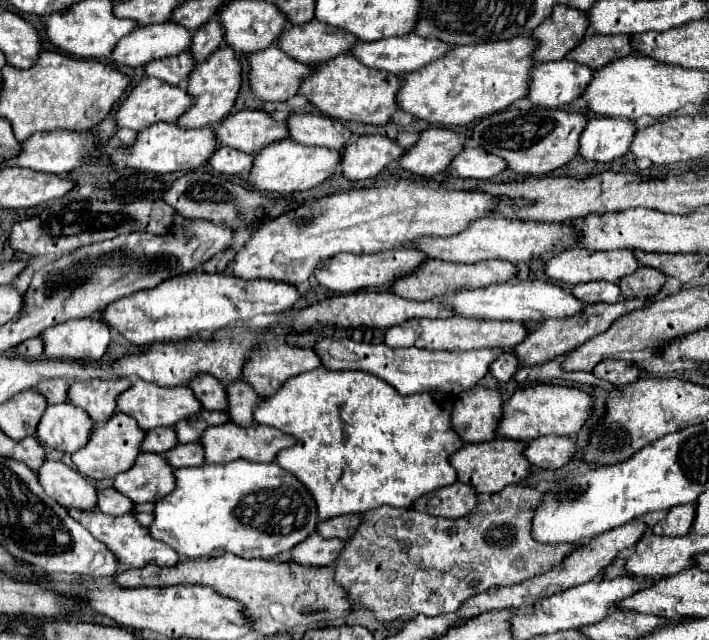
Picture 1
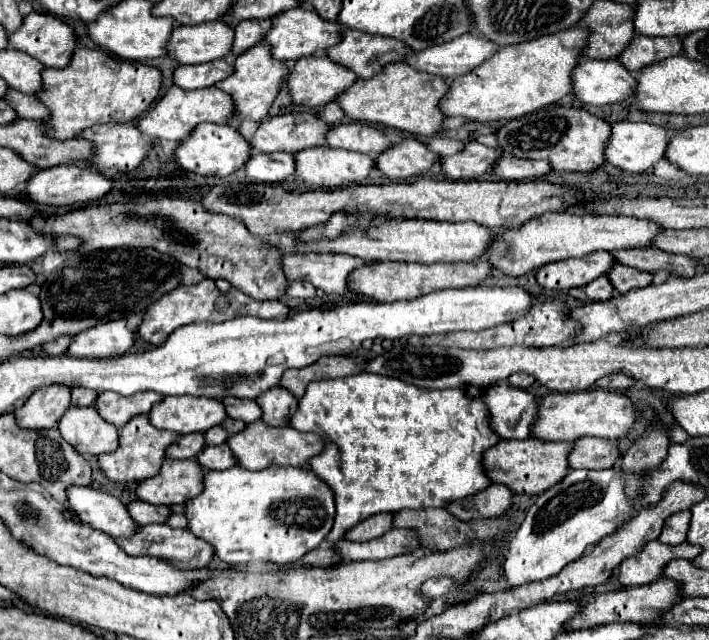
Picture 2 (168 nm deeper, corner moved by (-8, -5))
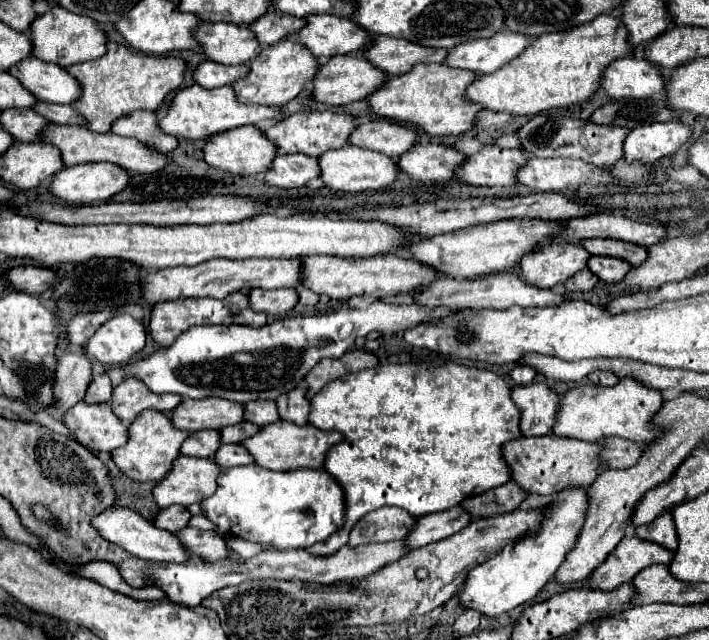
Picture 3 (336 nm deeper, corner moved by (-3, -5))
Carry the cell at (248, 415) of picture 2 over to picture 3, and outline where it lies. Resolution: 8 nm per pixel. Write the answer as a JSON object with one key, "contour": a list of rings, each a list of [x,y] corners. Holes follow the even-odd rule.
{"contour":[[[251,401],[243,405],[243,419],[251,421],[259,427],[267,423],[275,423],[279,419],[279,413],[275,411],[275,401]]]}

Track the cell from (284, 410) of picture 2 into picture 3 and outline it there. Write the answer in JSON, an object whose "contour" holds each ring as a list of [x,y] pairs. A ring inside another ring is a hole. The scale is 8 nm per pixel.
{"contour":[[[299,385],[289,393],[279,395],[277,411],[283,421],[291,421],[295,425],[305,425],[309,415],[309,401],[305,399],[305,387]]]}

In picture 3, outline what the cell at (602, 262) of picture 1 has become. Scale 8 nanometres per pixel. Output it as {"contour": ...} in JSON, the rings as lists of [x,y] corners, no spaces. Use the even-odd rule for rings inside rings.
{"contour":[[[549,243],[547,247],[541,247],[539,251],[521,259],[521,277],[529,285],[551,289],[583,271],[589,257],[591,253],[587,253],[587,249],[579,243]]]}

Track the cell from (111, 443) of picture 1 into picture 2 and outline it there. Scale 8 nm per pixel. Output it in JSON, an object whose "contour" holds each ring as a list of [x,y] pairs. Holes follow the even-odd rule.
{"contour":[[[136,415],[120,431],[120,447],[116,451],[112,451],[112,453],[100,455],[100,467],[116,483],[148,479],[148,477],[156,475],[160,471],[164,455],[166,455],[166,447],[170,447],[178,437],[180,435],[176,435],[174,431],[162,431],[162,429],[152,427],[152,423],[150,423],[150,419],[146,415]]]}

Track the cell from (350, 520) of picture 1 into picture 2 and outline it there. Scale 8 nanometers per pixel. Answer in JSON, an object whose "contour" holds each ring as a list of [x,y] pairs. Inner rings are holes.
{"contour":[[[378,513],[378,515],[372,515],[366,521],[358,523],[356,527],[352,527],[346,533],[346,539],[348,541],[376,539],[376,537],[384,535],[388,529],[392,529],[392,519],[394,519],[394,513]]]}

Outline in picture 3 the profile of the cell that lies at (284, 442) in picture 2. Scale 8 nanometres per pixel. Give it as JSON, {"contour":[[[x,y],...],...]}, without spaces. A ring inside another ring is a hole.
{"contour":[[[275,421],[271,425],[261,427],[253,437],[247,437],[241,441],[241,445],[251,451],[251,457],[255,459],[255,465],[265,467],[265,469],[275,469],[275,471],[289,471],[289,469],[301,469],[301,467],[311,467],[319,469],[323,465],[325,453],[331,445],[339,443],[343,439],[341,433],[335,431],[321,431],[309,425],[293,425],[293,423],[283,423]]]}

